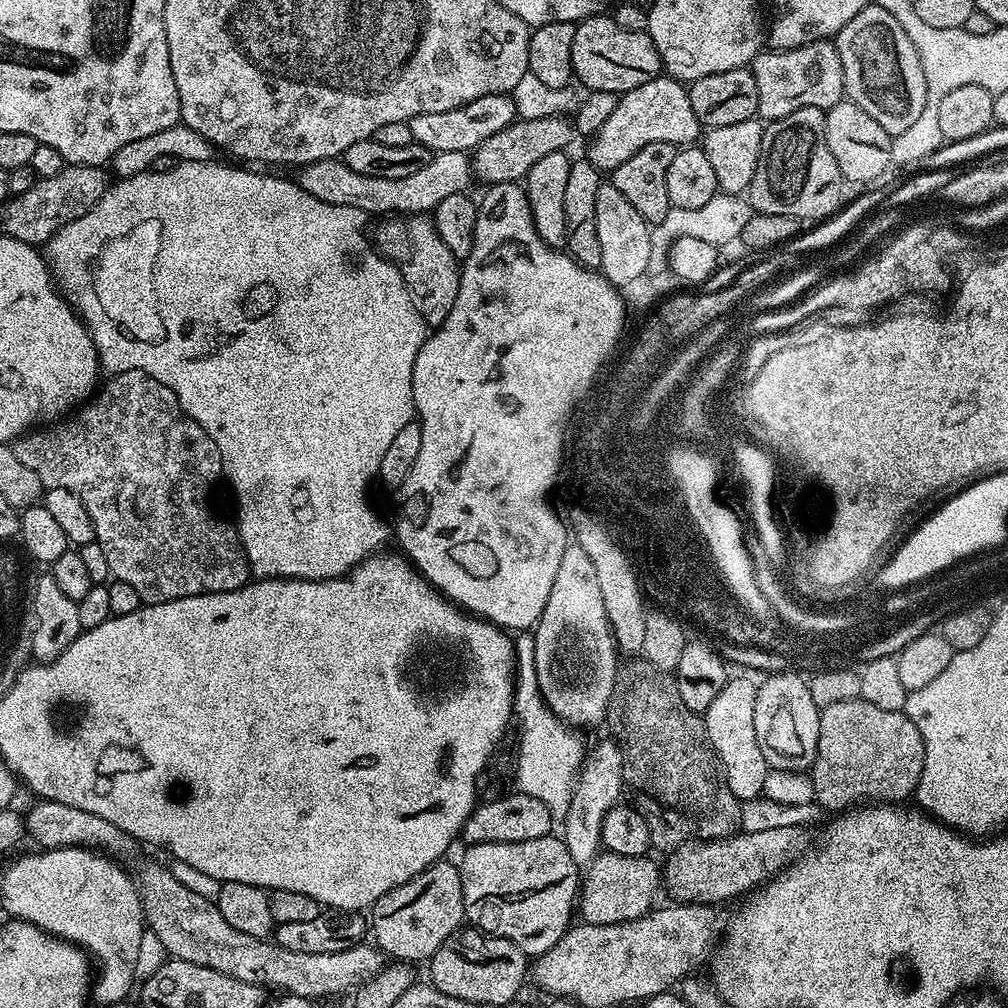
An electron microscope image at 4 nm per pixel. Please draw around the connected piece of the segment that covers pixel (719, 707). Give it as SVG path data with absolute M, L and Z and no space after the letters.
M729 679L702 716L708 743L716 753L724 781L741 802L755 800L763 793L766 774L770 771L768 757L760 749L758 734L754 730L756 690L757 685L748 680Z

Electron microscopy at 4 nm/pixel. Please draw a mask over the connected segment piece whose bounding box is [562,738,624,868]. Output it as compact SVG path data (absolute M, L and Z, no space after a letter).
M610 738L598 743L593 749L589 749L589 752L585 755L585 761L580 767L580 772L575 781L575 788L572 793L570 808L567 812L567 816L562 821L562 827L564 827L564 833L562 833L562 839L570 850L570 856L574 858L574 862L578 868L587 867L590 861L597 855L602 846L601 828L604 821L605 814L609 809L616 806L621 799L620 792L624 790L624 758L621 754L619 745Z

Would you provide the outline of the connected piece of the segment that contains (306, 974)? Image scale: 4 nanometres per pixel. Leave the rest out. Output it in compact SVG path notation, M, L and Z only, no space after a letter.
M144 864L134 872L134 879L136 888L140 891L147 931L156 935L157 942L168 951L167 955L173 960L194 962L194 966L206 966L210 970L218 970L218 974L230 974L230 978L259 984L265 990L281 988L281 993L301 996L313 1002L319 1001L319 996L340 996L343 992L351 993L359 989L361 984L375 978L386 963L384 953L368 942L334 954L298 954L298 950L286 950L271 939L244 934L226 922L216 900L207 900L202 898L202 894L194 894L194 890L186 890L186 886L174 878L171 867L165 865L163 868L160 864Z

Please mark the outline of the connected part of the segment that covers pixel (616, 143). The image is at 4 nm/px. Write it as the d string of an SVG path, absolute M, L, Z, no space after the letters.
M667 74L656 76L650 82L642 82L634 90L623 93L617 99L610 118L591 137L592 144L586 152L595 168L611 170L622 166L626 158L638 154L642 146L650 146L650 142L670 142L677 146L692 146L701 139L702 125L698 114L694 114L694 106L690 106L688 89L679 80Z

